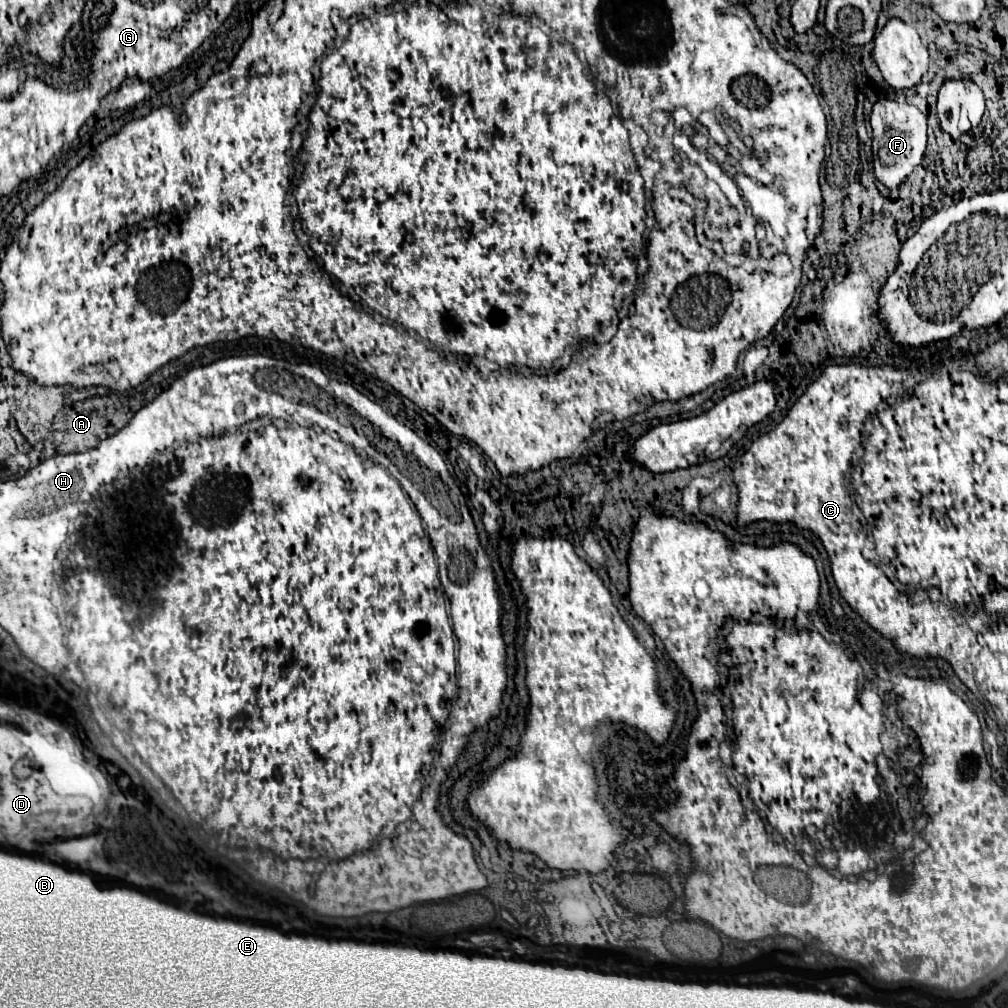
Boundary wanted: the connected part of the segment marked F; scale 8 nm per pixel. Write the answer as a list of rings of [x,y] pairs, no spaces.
[[[881,98],[875,102],[869,116],[873,128],[873,172],[875,178],[887,188],[897,188],[911,170],[923,160],[927,148],[927,118],[921,110],[907,102]]]

